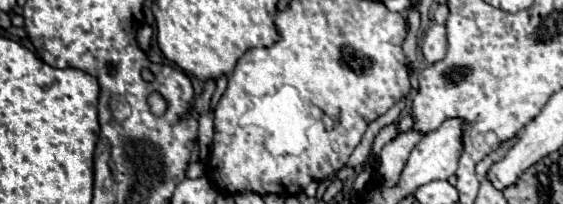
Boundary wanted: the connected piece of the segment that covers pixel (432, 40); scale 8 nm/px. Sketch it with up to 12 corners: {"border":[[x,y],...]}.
{"border":[[432,25],[422,39],[428,63],[446,55],[446,29]]}

